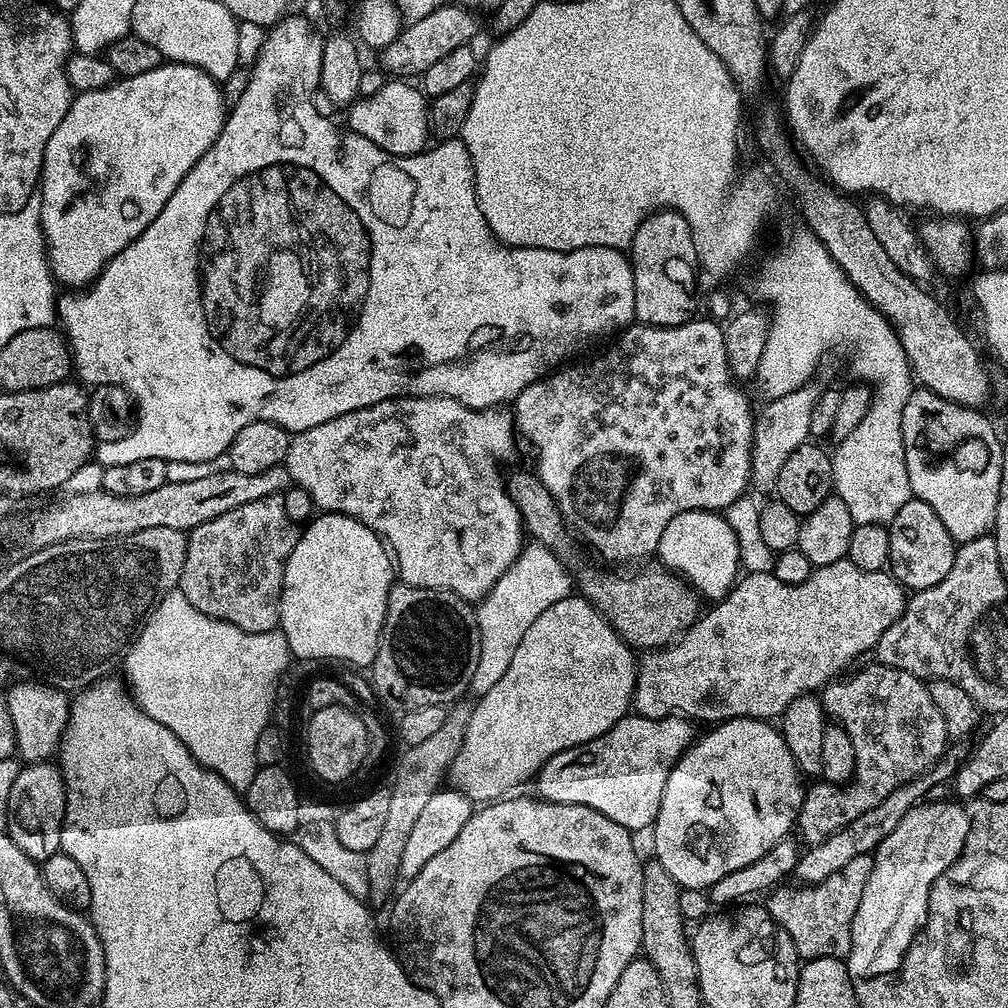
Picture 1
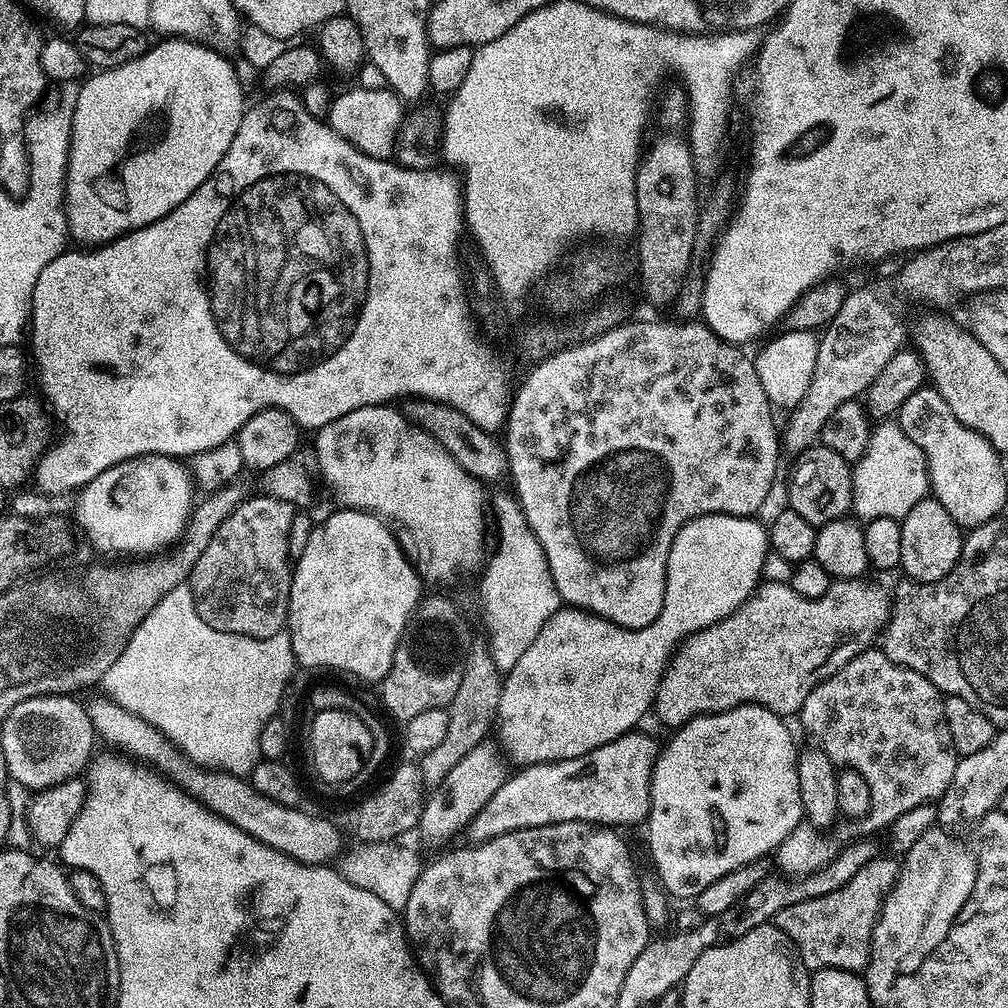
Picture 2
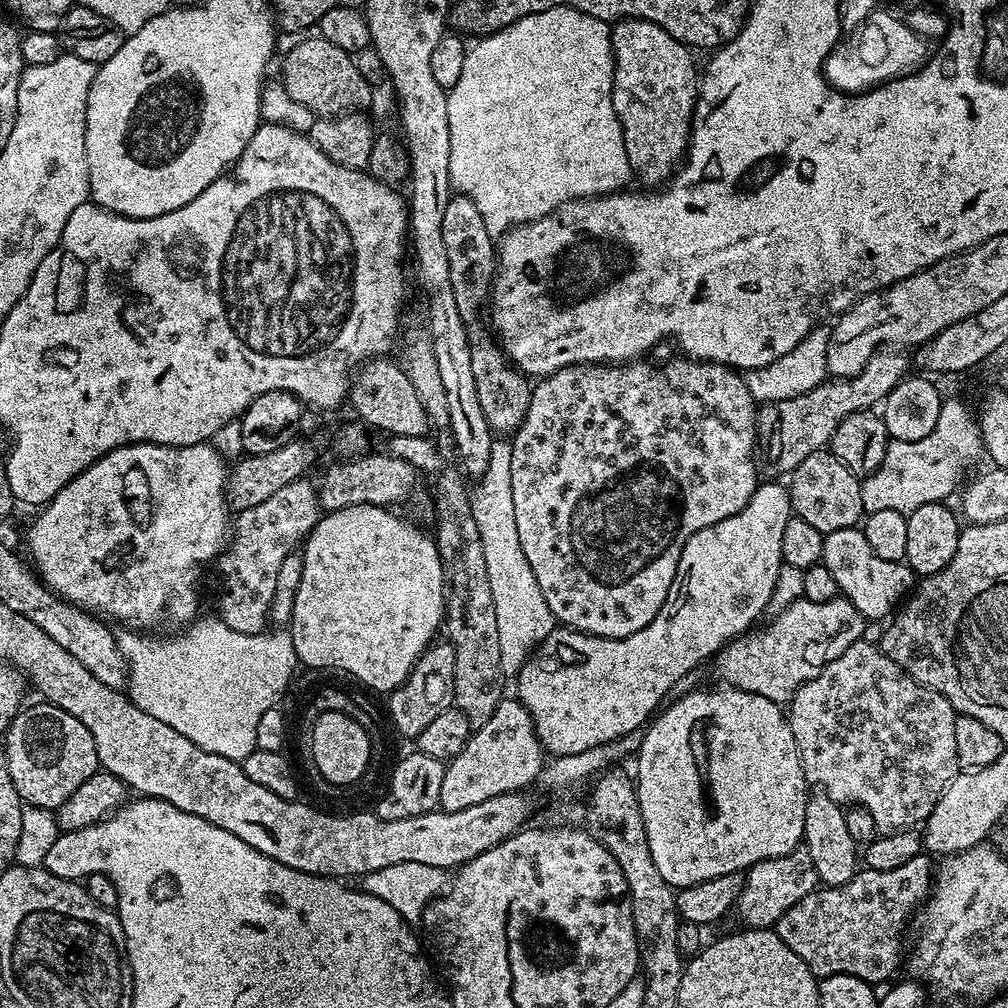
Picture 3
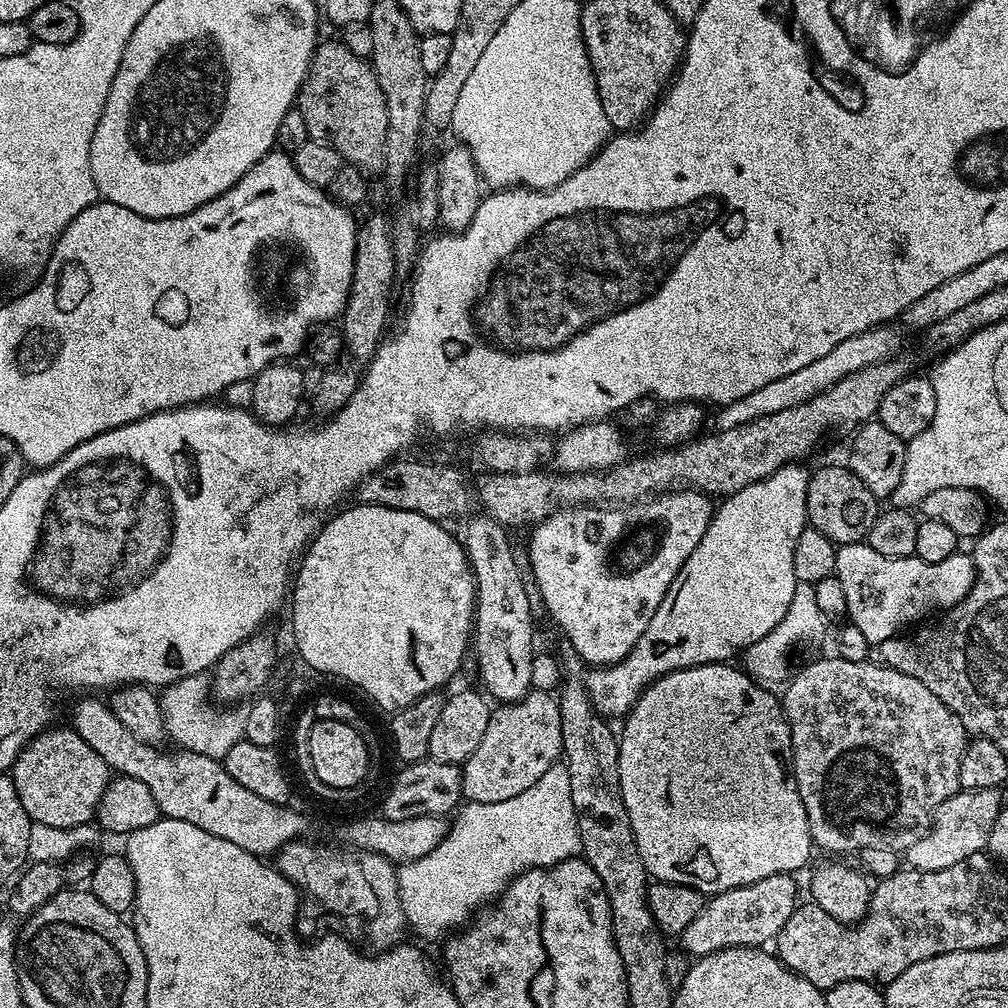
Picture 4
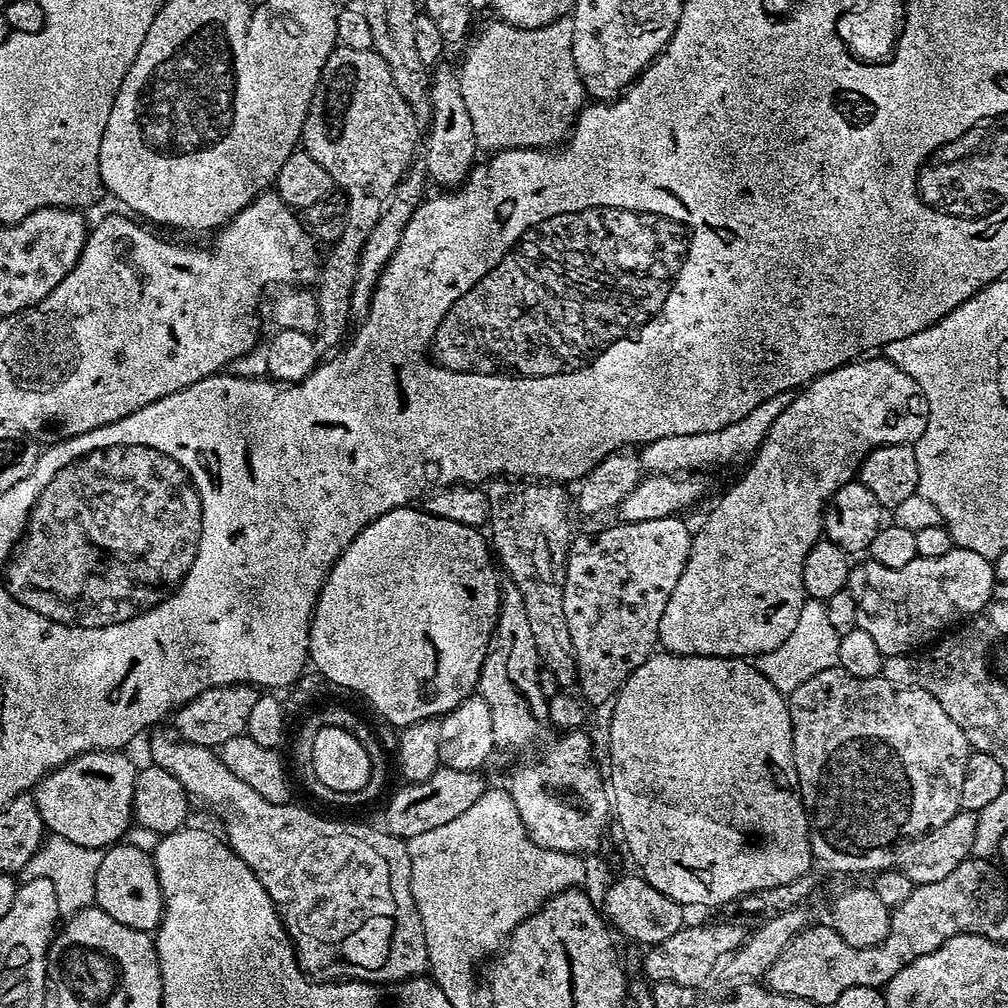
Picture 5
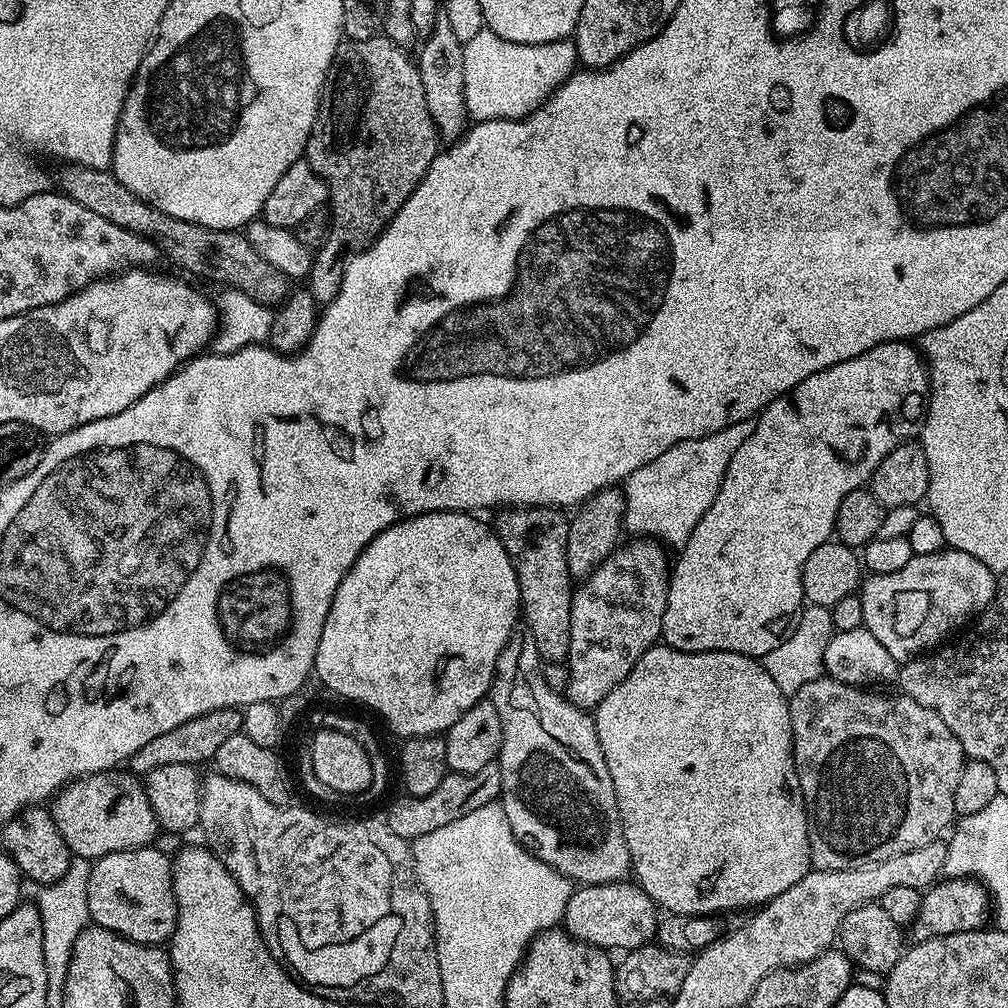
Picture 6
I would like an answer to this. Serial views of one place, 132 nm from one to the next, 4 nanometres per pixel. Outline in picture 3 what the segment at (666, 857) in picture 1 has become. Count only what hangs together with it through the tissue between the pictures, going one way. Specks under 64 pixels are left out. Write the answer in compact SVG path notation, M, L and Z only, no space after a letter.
M727 686L719 687L713 692L688 692L681 700L674 701L672 705L669 703L644 728L642 746L634 757L634 783L638 806L642 810L642 822L646 826L646 842L650 842L650 854L654 858L654 866L658 866L658 874L662 874L662 878L666 878L666 882L676 890L689 888L710 878L718 878L722 874L744 872L763 860L773 860L790 854L794 849L801 847L804 838L806 802L810 795L810 785L804 776L802 758L799 757L794 730L790 726L785 709L770 702L770 698L762 698L762 694L750 694L746 690Z

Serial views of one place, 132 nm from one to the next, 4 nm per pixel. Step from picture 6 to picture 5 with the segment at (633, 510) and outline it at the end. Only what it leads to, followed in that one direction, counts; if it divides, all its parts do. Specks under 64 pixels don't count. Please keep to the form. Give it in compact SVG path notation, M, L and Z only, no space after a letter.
M783 392L774 398L766 398L746 414L746 418L738 418L738 422L730 422L730 426L722 426L718 430L698 432L692 434L670 434L666 438L658 438L654 442L643 445L639 449L643 471L648 474L657 472L671 472L683 474L697 470L708 470L711 464L724 464L742 452L752 454L760 447L760 443L768 436L770 426L786 410L790 401L789 393Z

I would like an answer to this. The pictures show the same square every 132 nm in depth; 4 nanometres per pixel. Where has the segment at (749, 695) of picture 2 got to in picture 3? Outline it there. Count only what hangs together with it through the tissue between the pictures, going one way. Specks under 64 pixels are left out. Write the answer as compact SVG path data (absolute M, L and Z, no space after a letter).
M801 598L775 614L761 632L749 630L721 648L714 657L714 665L727 687L762 694L762 698L784 706L795 698L803 684L818 678L834 658L862 639L866 621L864 615L843 598L821 604Z

